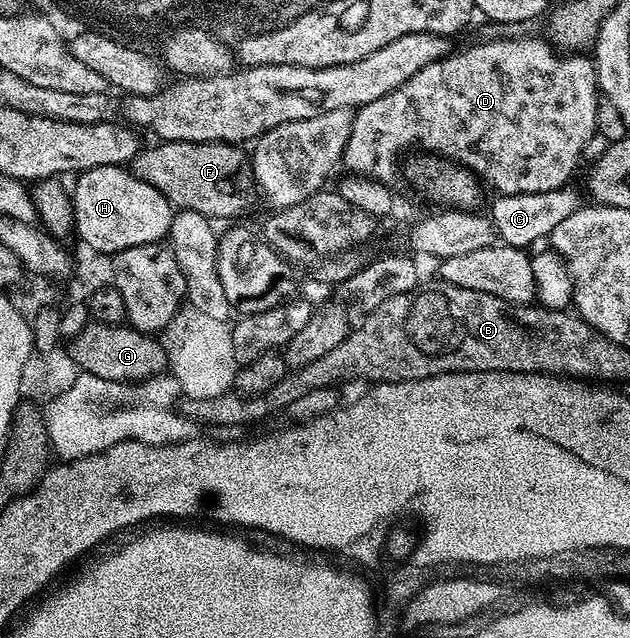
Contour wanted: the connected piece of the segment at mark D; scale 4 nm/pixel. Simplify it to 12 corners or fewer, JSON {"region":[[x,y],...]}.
{"region":[[541,39],[454,50],[353,111],[344,170],[408,147],[497,195],[566,186],[597,67]]}

